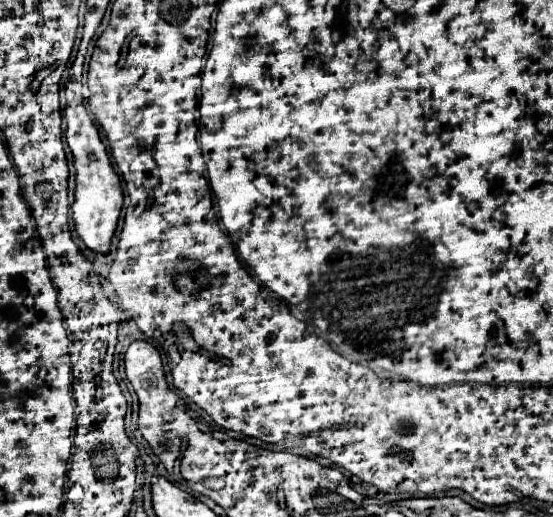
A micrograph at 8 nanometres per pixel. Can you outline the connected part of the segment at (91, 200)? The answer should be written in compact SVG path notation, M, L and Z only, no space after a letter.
M65 110L63 112L67 129L67 145L69 145L69 149L71 149L71 153L73 153L73 161L75 161L75 203L73 203L73 207L71 207L71 209L73 209L75 231L77 231L77 235L83 239L83 243L85 243L91 251L107 253L107 251L109 251L109 245L111 245L111 239L113 239L113 235L115 235L115 229L117 229L117 221L119 221L119 215L121 215L121 207L123 207L123 189L121 189L121 181L119 181L117 173L113 171L113 165L111 165L111 159L109 159L109 155L107 155L107 149L105 149L105 145L103 145L101 137L99 137L99 129L97 129L97 127L95 127L95 123L89 119L89 115L87 115L87 113L77 113L73 119L69 119L69 121L67 121Z

